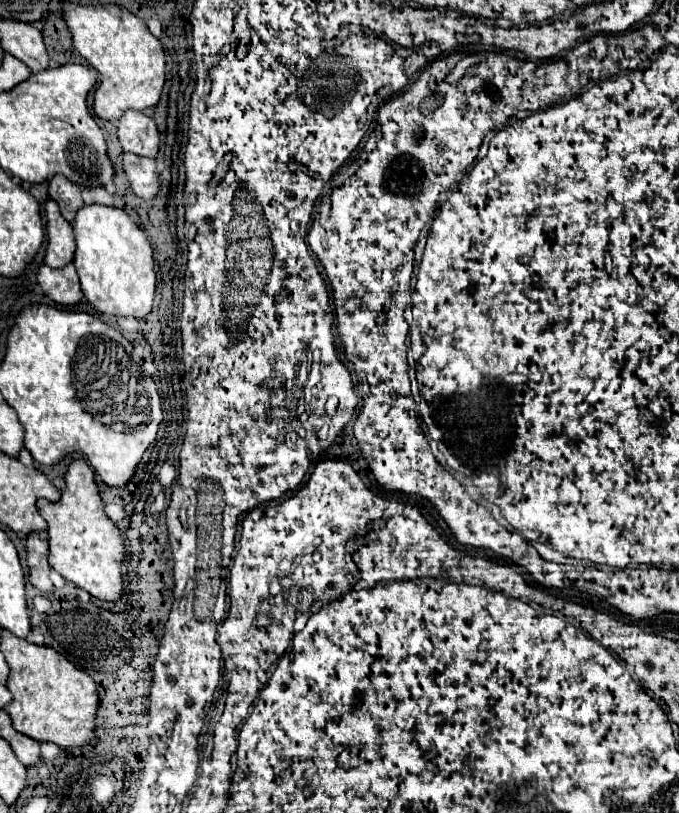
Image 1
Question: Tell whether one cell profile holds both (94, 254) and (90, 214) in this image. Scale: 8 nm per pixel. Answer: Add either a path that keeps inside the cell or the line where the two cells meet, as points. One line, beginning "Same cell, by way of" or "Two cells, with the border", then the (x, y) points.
Same cell, by way of (91, 254)

